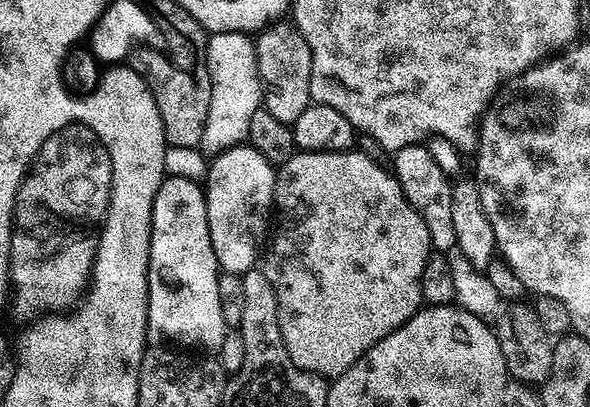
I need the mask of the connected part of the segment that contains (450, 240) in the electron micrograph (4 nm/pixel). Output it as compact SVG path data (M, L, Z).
M421 143L404 146L393 153L392 171L404 190L404 198L424 218L424 226L428 226L428 238L431 249L446 254L456 245L456 230L452 227L452 180L440 166L436 166L436 158Z

